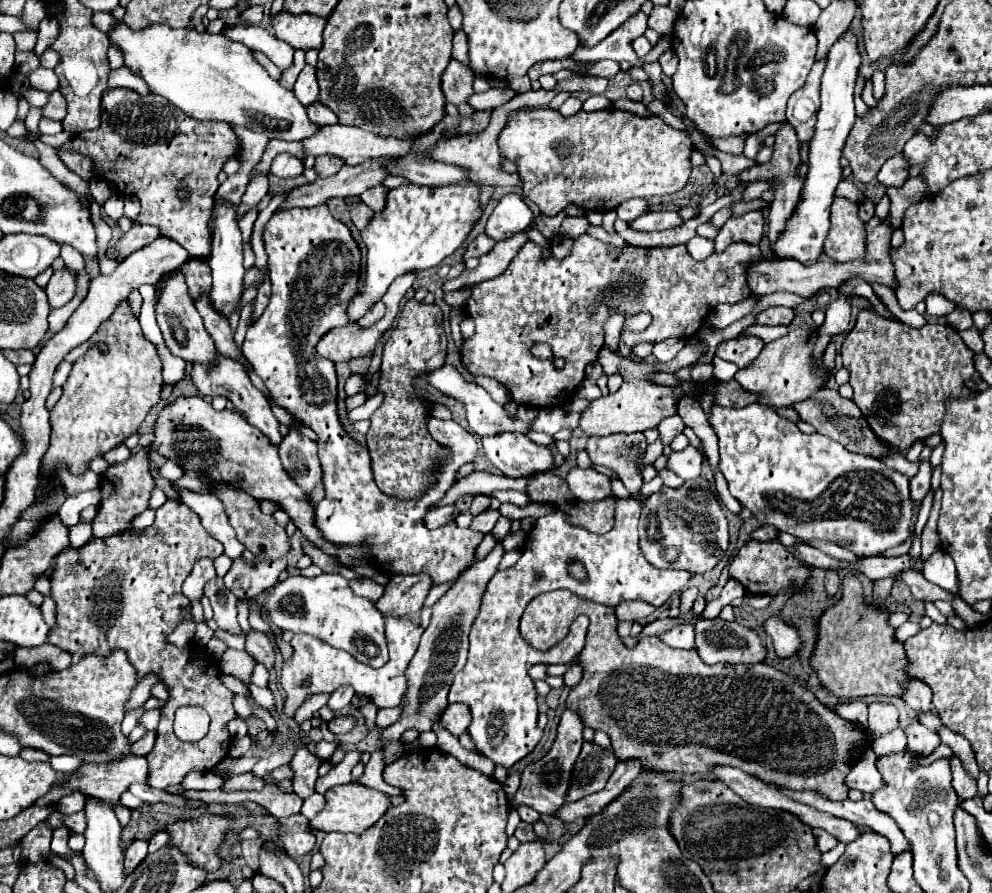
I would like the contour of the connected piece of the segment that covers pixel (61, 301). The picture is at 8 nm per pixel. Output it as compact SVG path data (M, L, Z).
M69 269L55 271L45 291L47 291L47 297L49 297L51 309L63 307L75 295L75 277L73 277L73 273Z

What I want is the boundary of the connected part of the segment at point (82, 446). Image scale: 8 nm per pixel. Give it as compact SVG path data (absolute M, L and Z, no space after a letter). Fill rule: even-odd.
M123 301L113 317L105 321L99 331L91 337L93 347L73 363L73 371L63 385L63 395L51 409L51 445L41 459L41 485L47 481L59 481L59 475L55 471L55 465L59 461L65 461L73 475L81 475L87 471L87 463L95 457L101 457L105 451L117 447L123 443L129 435L133 435L149 409L159 403L159 393L163 389L161 379L161 359L157 355L157 349L151 341L143 337L143 331L139 327L137 317L131 313L129 303ZM95 343L105 343L107 351L99 351Z

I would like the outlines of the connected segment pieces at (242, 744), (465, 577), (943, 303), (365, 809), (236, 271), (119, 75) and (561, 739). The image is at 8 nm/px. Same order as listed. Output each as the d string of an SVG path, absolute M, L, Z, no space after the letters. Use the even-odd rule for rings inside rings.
M245 735L245 737L237 739L237 741L233 741L233 745L229 749L229 755L235 757L235 759L239 759L239 757L243 757L249 751L249 747L251 747L251 737Z
M495 545L495 549L483 561L477 561L475 565L471 565L457 579L457 583L433 605L431 623L425 629L419 649L407 667L409 691L403 699L403 715L395 725L389 727L389 731L395 735L395 741L399 741L401 733L411 727L417 727L419 731L429 731L435 717L447 707L447 693L453 683L453 677L465 667L465 661L467 661L467 649L469 649L467 637L479 613L485 585L489 583L489 577L493 577L493 573L497 571L497 565L501 559L503 559L503 547Z
M932 293L928 295L925 299L926 303L926 313L932 316L946 316L949 314L956 305L946 299L940 293Z
M349 783L349 785L337 785L331 787L325 793L325 807L309 821L309 827L313 831L325 831L325 833L355 833L361 835L365 829L369 829L383 813L391 807L389 797L385 793L379 793L375 789L369 789L359 783Z
M215 201L213 205L213 217L215 217L215 233L213 233L213 251L209 257L209 267L213 271L213 285L211 285L211 305L217 313L223 317L231 317L231 313L239 307L241 297L243 297L243 277L245 277L245 267L243 267L243 243L241 243L241 231L235 221L235 211L237 207L231 203L221 203Z
M121 67L117 71L109 73L109 87L127 87L137 91L139 95L147 95L147 85L141 83L141 77L135 77L127 67Z
M563 711L553 747L541 761L535 761L525 767L525 771L521 773L521 787L513 795L513 801L519 805L527 805L543 815L551 815L553 811L557 811L565 803L565 793L569 789L569 775L579 757L581 745L583 745L583 721L579 719L577 713Z

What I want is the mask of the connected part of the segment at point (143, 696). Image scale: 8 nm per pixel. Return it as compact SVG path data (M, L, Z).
M147 675L133 691L133 695L129 697L129 705L125 705L125 711L135 711L139 709L147 699L149 699L149 689L159 681L157 675Z

